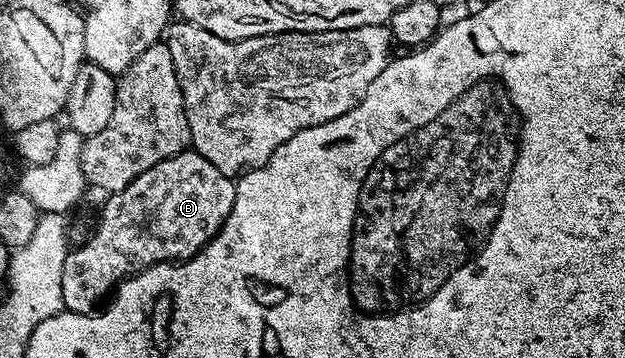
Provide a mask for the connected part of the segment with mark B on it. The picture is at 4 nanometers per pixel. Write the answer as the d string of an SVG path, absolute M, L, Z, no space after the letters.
M188 150L178 152L165 162L157 162L157 166L133 178L133 182L129 182L123 192L110 193L104 199L107 201L103 204L103 213L99 216L95 233L80 248L72 247L65 258L65 266L61 270L64 309L68 312L94 313L95 303L122 284L128 276L154 264L182 262L197 255L227 221L227 216L233 210L235 186L236 181L221 174L221 170L217 170L217 166L209 162L209 158L205 158L200 152Z

